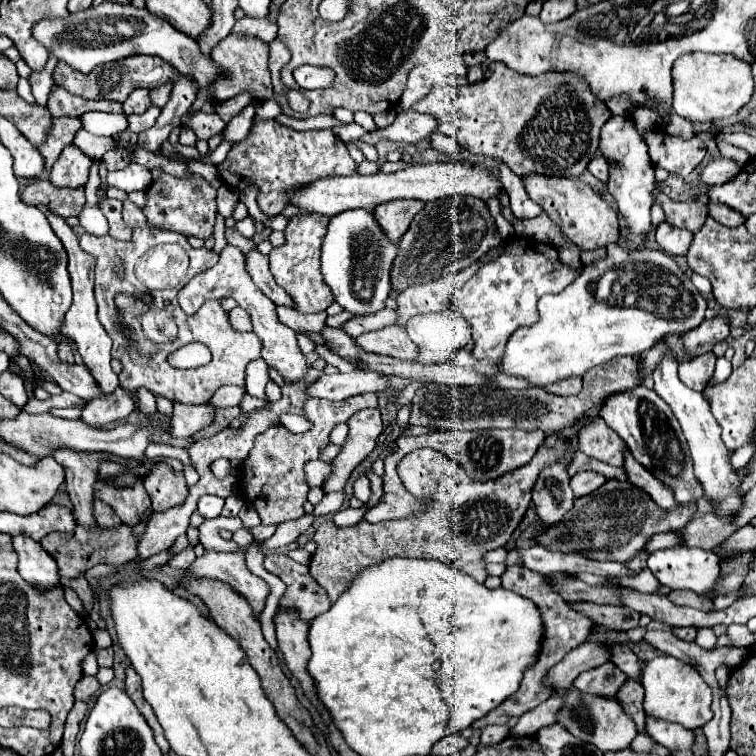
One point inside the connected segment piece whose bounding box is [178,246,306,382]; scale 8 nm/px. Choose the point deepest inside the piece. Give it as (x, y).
(229, 278)

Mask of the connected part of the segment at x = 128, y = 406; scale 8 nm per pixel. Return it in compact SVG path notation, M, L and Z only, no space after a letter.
M118 386L118 390L106 398L94 398L86 404L82 418L86 424L90 426L104 426L110 424L118 418L128 418L128 414L136 408L134 400L126 394L126 390L122 386Z

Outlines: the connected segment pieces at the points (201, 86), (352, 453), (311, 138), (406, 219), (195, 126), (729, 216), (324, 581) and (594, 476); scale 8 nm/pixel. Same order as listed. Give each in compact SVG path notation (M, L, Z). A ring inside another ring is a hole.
M102 2L96 8L70 14L64 20L42 20L34 28L34 36L56 54L66 64L74 66L80 72L94 70L94 66L120 60L132 54L150 54L162 58L178 74L192 76L196 80L196 92L208 92L210 86L222 76L222 68L212 60L210 54L204 54L196 40L174 30L168 22L148 12L146 8L122 6L114 2Z
M378 408L362 410L348 420L348 426L350 426L348 438L340 446L338 456L332 460L330 464L332 472L322 484L324 494L342 490L350 472L374 450L376 438L380 436L380 410Z
M266 120L254 124L250 134L238 142L216 168L222 180L236 190L244 190L254 184L258 188L258 208L264 216L272 218L290 206L286 196L288 190L308 186L328 176L350 176L356 170L356 162L350 158L344 142L330 130L296 132L276 120Z
M393 200L376 206L372 214L386 238L390 238L390 242L398 242L398 238L408 230L414 214L422 210L422 206L422 202L414 200Z
M202 110L186 112L182 116L182 126L190 128L198 136L198 140L208 140L226 128L222 118L218 118L216 114L204 114Z
M708 204L708 210L710 210L710 216L714 218L714 220L718 220L720 224L724 224L724 226L740 226L740 224L744 224L746 222L746 218L740 214L740 212L736 212L736 210L732 210L730 206L726 206L726 204Z
M606 400L594 406L594 410L586 412L574 426L566 426L564 430L556 432L558 440L554 448L540 448L538 454L534 454L532 462L496 480L474 480L462 468L454 468L454 462L450 462L444 454L430 448L414 450L414 454L402 458L402 462L398 464L398 474L404 488L414 498L430 498L428 508L432 510L424 510L418 516L386 520L378 524L370 524L366 520L360 520L358 524L344 528L338 528L332 520L320 524L312 536L318 548L308 564L310 576L326 590L330 602L336 602L340 598L340 594L350 586L350 582L362 568L374 566L390 556L410 556L426 560L434 558L446 566L464 570L466 574L474 576L476 582L484 582L488 578L484 554L498 546L506 546L530 504L530 492L542 468L562 460L568 444L578 438L578 432L586 422L598 418L604 402Z
M578 472L570 480L570 486L574 490L574 496L576 498L582 498L582 496L598 490L604 482L606 482L606 478L602 474L598 474L598 472Z

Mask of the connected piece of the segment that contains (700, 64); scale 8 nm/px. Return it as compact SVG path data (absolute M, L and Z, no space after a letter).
M688 52L680 56L678 62L674 62L672 82L674 82L672 110L690 122L712 122L730 118L742 106L746 106L754 94L752 68L748 62L736 58L734 54Z

